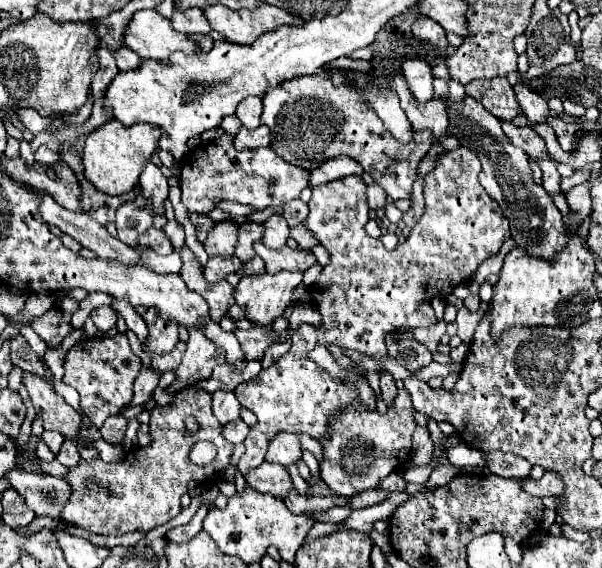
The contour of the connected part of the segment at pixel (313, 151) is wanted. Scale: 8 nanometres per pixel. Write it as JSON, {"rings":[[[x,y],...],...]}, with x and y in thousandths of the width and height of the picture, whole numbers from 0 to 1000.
{"rings":[[[547,127],[497,134],[444,158],[434,211],[450,229],[450,261],[473,285],[520,299],[543,282],[580,275],[593,282],[610,306],[630,306],[626,324],[653,352],[683,349],[693,292],[716,261],[716,229],[689,229],[689,246],[676,254],[656,246],[636,215],[630,215],[623,194],[596,173],[590,151],[553,151]]]}

